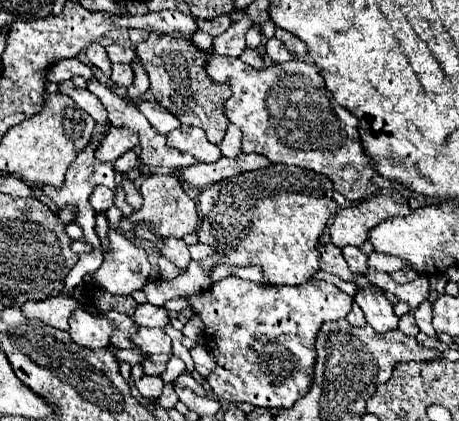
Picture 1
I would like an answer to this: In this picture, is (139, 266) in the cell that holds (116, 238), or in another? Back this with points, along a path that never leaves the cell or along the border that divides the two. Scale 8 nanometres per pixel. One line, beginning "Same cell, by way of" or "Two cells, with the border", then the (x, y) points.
Same cell, by way of (127, 254)

